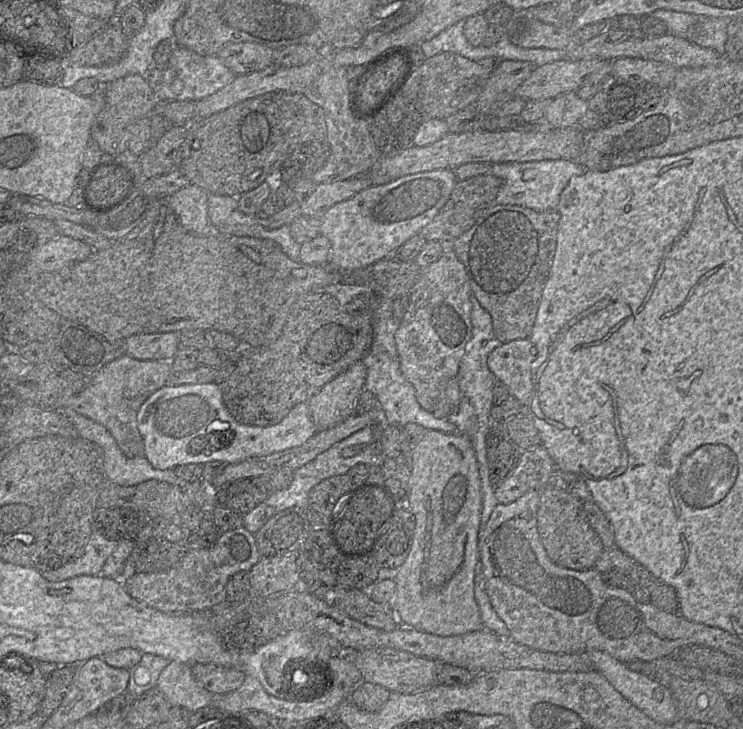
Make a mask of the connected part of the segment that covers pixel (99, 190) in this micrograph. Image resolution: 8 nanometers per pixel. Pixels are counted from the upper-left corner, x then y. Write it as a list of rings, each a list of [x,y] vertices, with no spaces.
[[[120,168],[102,177],[94,178],[85,189],[85,197],[98,211],[109,209],[128,197],[133,189],[130,173]]]

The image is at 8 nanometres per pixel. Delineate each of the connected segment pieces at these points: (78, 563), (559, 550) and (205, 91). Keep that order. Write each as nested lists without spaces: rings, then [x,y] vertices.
[[[92,532],[81,556],[65,562],[58,569],[40,573],[50,582],[60,582],[80,575],[100,575],[106,559],[117,544],[118,541],[108,540]]]
[[[552,485],[540,492],[537,529],[549,558],[565,568],[589,570],[594,567],[595,561],[604,550],[598,534],[587,520],[582,501],[571,493]]]
[[[176,47],[168,60],[162,83],[155,85],[160,103],[172,100],[199,101],[230,83],[236,75],[218,56],[200,55],[184,47]]]

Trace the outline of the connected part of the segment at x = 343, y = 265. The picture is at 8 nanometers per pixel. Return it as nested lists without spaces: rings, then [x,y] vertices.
[[[434,170],[431,172],[422,172],[404,176],[386,184],[370,186],[369,188],[360,191],[350,199],[344,200],[330,207],[328,210],[326,210],[321,218],[320,228],[320,234],[325,236],[331,245],[329,263],[331,263],[333,266],[336,266],[338,269],[355,270],[371,265],[386,257],[391,257],[400,246],[402,246],[413,236],[418,235],[422,228],[433,221],[440,209],[449,199],[456,182],[457,179],[453,170]]]

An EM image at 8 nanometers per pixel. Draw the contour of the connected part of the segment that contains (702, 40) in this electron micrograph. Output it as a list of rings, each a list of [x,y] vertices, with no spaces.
[[[657,10],[651,15],[665,23],[667,34],[710,48],[725,58],[727,19],[700,16],[672,10]]]

